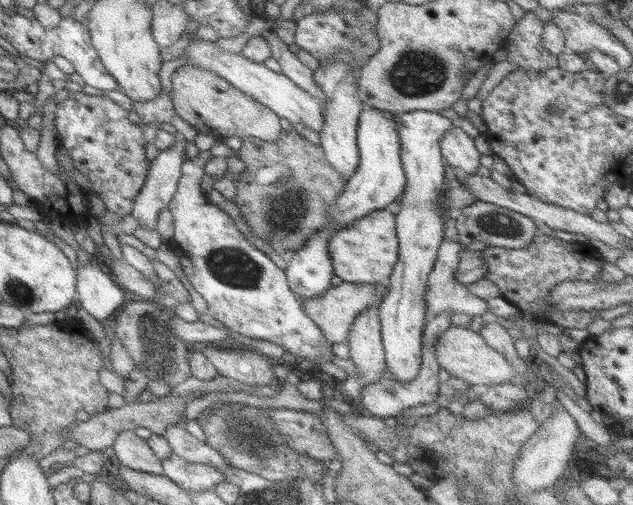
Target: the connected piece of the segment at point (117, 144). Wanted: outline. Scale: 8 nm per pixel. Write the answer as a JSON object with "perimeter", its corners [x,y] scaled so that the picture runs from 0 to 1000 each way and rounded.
{"perimeter":[[[130,182],[109,184],[101,200],[88,206],[84,246],[88,257],[88,281],[109,305],[115,333],[125,345],[137,349],[144,364],[142,382],[160,396],[166,406],[166,418],[179,420],[191,430],[205,424],[210,392],[220,384],[234,329],[224,257],[201,238],[201,220],[161,188],[139,190]]]}

